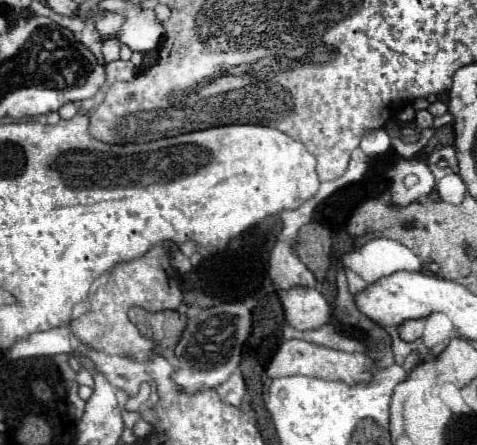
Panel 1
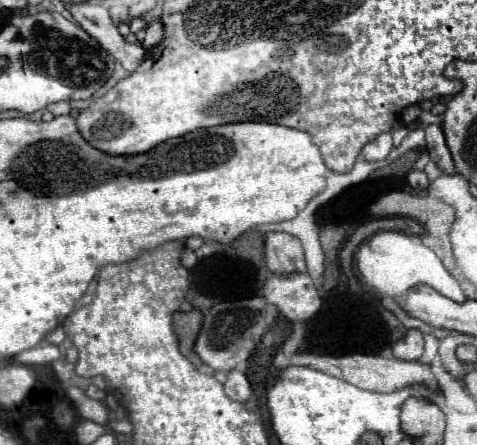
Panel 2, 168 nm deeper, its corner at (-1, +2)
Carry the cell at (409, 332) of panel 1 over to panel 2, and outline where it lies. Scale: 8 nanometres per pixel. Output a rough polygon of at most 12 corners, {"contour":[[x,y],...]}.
{"contour":[[410,328],[392,346],[394,358],[418,360],[424,352],[424,334]]}

